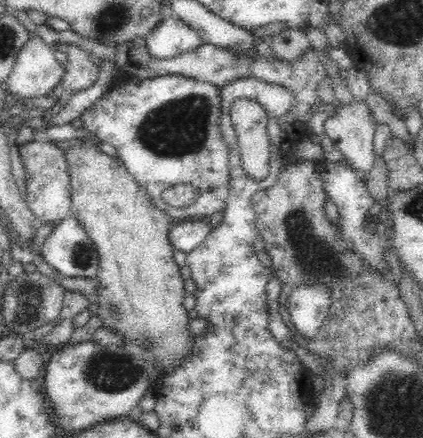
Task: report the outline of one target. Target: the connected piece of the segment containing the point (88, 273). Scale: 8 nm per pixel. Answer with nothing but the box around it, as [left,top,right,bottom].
[41,208,101,279]

